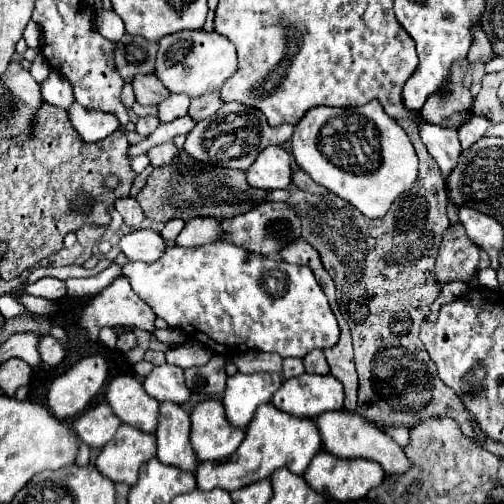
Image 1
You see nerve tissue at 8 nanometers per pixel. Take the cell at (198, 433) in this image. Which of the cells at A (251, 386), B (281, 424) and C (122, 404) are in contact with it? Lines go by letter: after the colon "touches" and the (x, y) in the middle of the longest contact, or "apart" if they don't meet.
A: touches (227, 417)
B: touches (229, 455)
C: apart

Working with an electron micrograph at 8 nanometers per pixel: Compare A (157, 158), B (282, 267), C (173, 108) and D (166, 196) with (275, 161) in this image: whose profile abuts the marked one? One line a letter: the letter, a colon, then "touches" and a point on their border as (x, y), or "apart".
A: apart
B: apart
C: apart
D: touches (252, 185)

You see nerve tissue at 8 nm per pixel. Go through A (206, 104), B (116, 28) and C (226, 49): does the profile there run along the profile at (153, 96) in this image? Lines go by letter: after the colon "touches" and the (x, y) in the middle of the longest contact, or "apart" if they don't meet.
A: apart
B: apart
C: touches (162, 83)

